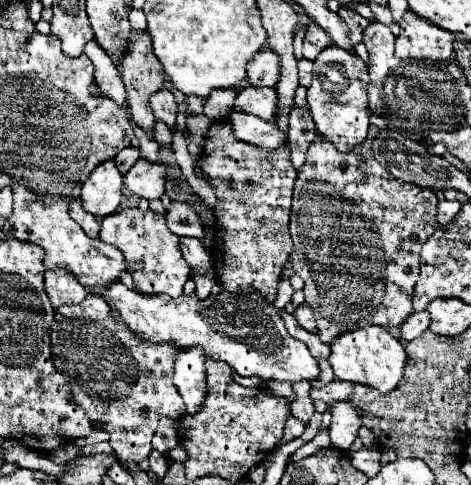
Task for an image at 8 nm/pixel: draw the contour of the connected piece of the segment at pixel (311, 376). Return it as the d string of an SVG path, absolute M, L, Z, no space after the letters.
M113 282L101 294L109 308L117 310L123 322L143 340L149 342L175 342L177 346L201 346L205 358L227 362L241 376L261 376L263 380L297 382L315 380L319 376L317 360L309 354L307 346L289 336L281 310L267 302L257 290L245 294L231 294L221 290L217 296L199 300L195 294L171 298L167 294L147 296L129 290L123 282Z

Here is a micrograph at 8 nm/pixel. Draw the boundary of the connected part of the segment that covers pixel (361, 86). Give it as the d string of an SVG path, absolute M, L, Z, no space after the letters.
M337 46L325 48L313 62L313 84L307 90L307 102L317 130L337 144L343 152L361 144L367 138L373 112L367 106L367 64L355 54Z

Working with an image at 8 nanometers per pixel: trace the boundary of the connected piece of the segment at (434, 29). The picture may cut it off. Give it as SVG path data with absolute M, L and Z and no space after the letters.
M413 12L405 14L399 24L401 34L395 42L397 58L447 62L453 54L453 36L449 30L443 30L421 16L413 16Z

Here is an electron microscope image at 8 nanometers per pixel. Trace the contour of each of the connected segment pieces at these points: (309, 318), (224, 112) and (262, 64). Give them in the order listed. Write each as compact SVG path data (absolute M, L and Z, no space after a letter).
M307 304L297 306L293 316L295 316L295 320L297 320L297 324L299 324L301 328L305 328L305 330L309 330L309 332L317 332L317 328L315 328L315 318L313 318L313 310L311 310Z
M243 84L235 86L235 88L227 88L227 90L219 90L219 92L211 92L211 96L205 100L205 110L203 114L211 120L219 120L219 118L227 118L233 112L233 102L235 102L235 94L243 88Z
M265 48L253 58L253 64L247 68L247 80L253 86L271 86L275 88L281 74L281 58L271 48Z

